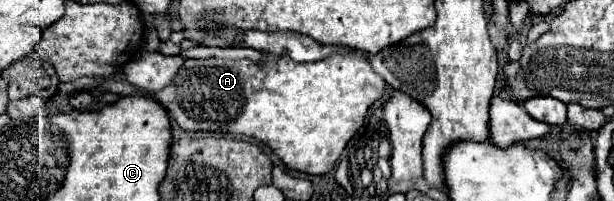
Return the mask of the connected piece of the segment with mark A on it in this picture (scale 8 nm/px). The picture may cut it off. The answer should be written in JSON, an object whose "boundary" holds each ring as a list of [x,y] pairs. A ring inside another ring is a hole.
{"boundary":[[[333,53],[333,55],[329,55],[329,57],[321,59],[321,61],[313,61],[313,63],[297,63],[297,61],[289,59],[289,57],[273,57],[273,55],[267,55],[267,59],[261,61],[261,63],[253,63],[253,61],[247,61],[247,59],[243,59],[243,61],[225,61],[225,59],[213,59],[211,57],[211,59],[187,59],[185,67],[181,67],[181,71],[177,73],[177,79],[173,79],[173,83],[169,87],[165,87],[165,91],[159,91],[153,99],[159,99],[159,103],[169,111],[171,117],[175,117],[175,121],[185,131],[243,133],[243,135],[255,137],[255,139],[263,141],[265,145],[269,145],[289,169],[309,173],[309,175],[323,175],[335,165],[335,161],[343,153],[349,139],[363,127],[363,121],[365,121],[365,117],[369,113],[369,107],[385,95],[385,89],[387,89],[385,79],[381,75],[377,75],[373,71],[373,67],[371,67],[371,61],[365,59],[365,55],[359,55],[359,53]]]}

